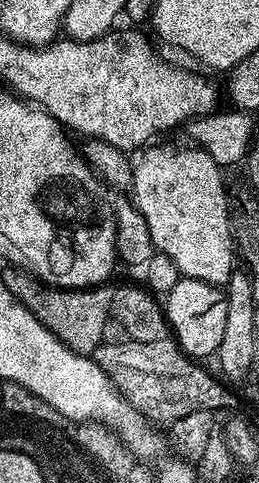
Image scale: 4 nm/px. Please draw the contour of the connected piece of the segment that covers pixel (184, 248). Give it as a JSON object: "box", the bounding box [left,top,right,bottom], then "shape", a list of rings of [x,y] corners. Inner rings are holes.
{"box":[131,149,234,287],"shape":[[[145,149],[141,158],[135,159],[131,192],[146,220],[153,247],[170,256],[183,277],[227,287],[234,272],[234,243],[230,201],[224,191],[225,171],[204,150],[152,149]]]}

